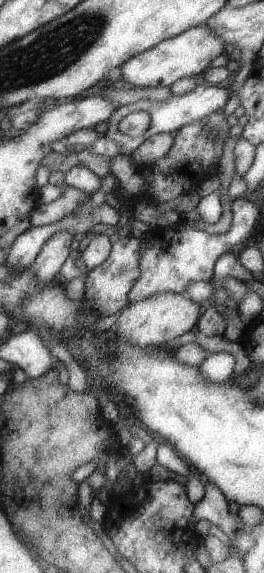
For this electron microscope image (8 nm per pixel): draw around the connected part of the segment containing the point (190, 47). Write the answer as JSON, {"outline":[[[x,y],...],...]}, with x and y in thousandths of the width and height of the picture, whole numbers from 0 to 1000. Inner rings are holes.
{"outline":[[[777,44],[708,51],[667,65],[625,68],[580,79],[572,86],[534,89],[519,96],[489,99],[451,113],[451,129],[466,141],[527,152],[610,154],[644,152],[663,141],[697,134],[761,129],[792,110],[848,94],[860,86],[852,75]]]}

